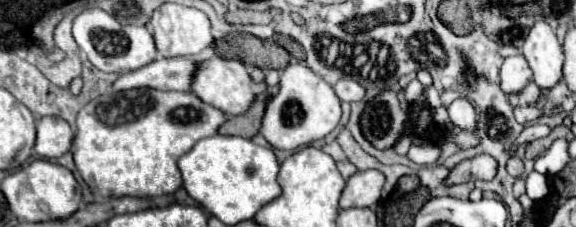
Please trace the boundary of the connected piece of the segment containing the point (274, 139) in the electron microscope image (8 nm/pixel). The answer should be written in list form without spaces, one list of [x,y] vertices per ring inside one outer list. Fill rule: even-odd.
[[[292,61],[286,69],[280,71],[280,91],[266,103],[260,133],[274,149],[294,151],[326,137],[338,125],[340,115],[340,99],[336,97],[334,89],[326,81],[322,81],[322,77],[318,77],[310,67]]]

